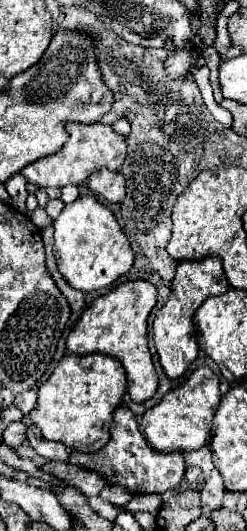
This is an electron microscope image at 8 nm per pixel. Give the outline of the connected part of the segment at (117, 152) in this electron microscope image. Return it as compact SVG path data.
M68 123L66 131L68 131L68 141L60 151L30 163L20 171L20 175L24 175L28 183L34 183L34 185L44 187L44 189L48 189L48 187L60 187L62 189L66 185L84 183L86 177L90 173L94 173L96 169L106 167L110 171L118 171L120 165L124 163L126 139L116 135L110 125L102 125L102 123L94 123L94 125Z

